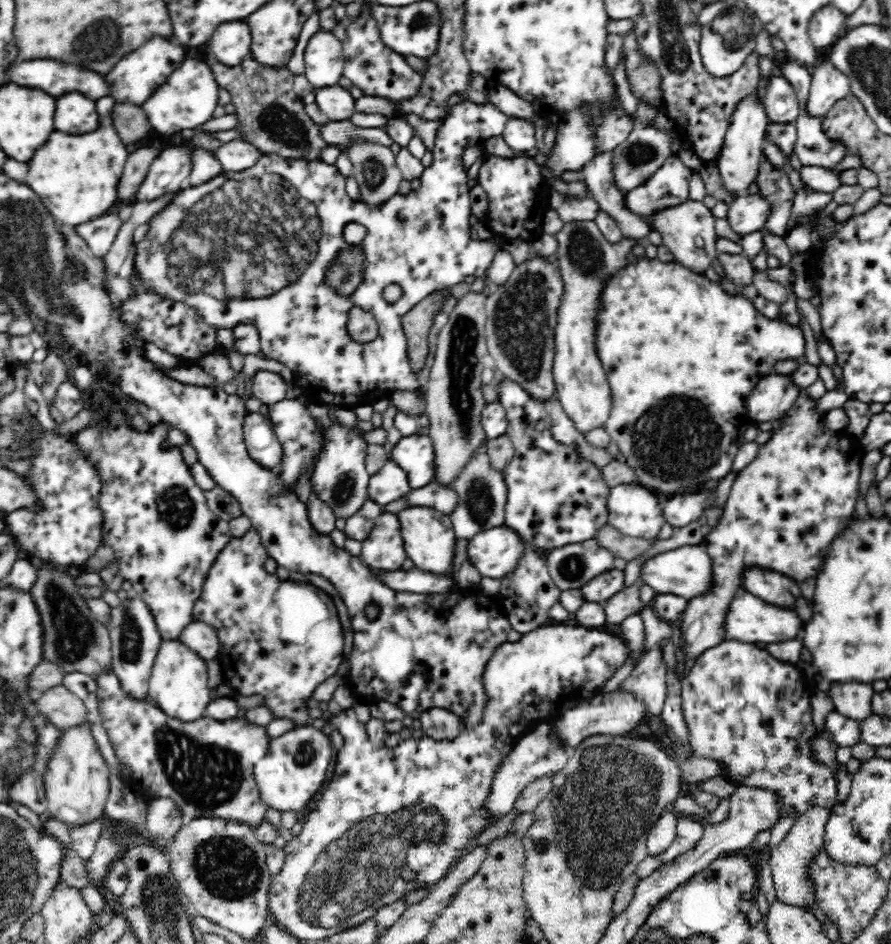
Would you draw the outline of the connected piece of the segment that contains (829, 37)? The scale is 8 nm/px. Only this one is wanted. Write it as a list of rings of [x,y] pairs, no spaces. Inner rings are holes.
[[[830,4],[814,12],[808,22],[808,34],[813,45],[818,48],[830,46],[845,31],[847,15]]]

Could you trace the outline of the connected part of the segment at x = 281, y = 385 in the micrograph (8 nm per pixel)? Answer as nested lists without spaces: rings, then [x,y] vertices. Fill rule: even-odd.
[[[258,371],[249,382],[252,395],[260,402],[271,405],[286,399],[290,384],[279,373]]]

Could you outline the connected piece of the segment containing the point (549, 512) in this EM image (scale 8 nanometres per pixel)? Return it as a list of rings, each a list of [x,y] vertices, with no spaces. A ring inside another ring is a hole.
[[[510,379],[498,381],[499,402],[505,408],[508,426],[506,436],[512,441],[514,455],[503,468],[504,483],[508,494],[504,504],[504,522],[513,528],[526,543],[535,548],[551,551],[567,544],[594,539],[603,526],[608,525],[608,495],[610,487],[602,476],[602,471],[591,460],[582,457],[579,448],[562,444],[551,433],[552,417],[544,402],[540,402],[518,383]]]

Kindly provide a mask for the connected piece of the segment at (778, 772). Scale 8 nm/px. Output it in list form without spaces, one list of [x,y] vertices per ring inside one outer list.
[[[729,639],[720,643],[718,646],[709,648],[708,651],[696,659],[696,664],[690,670],[690,674],[682,679],[681,688],[681,709],[687,725],[687,738],[689,738],[687,746],[694,757],[714,759],[714,761],[719,762],[720,767],[722,767],[722,773],[720,775],[726,777],[728,781],[732,781],[732,784],[735,784],[737,788],[740,786],[762,788],[776,794],[778,805],[781,807],[781,816],[789,816],[796,820],[812,808],[826,808],[830,810],[835,806],[837,800],[834,771],[828,765],[822,763],[822,761],[818,761],[814,757],[814,751],[812,751],[810,743],[819,732],[816,729],[816,725],[814,725],[812,706],[810,705],[810,696],[818,691],[815,680],[807,681],[802,678],[800,672],[794,665],[776,660],[765,649],[761,649],[756,644]]]

